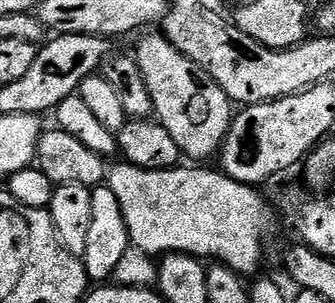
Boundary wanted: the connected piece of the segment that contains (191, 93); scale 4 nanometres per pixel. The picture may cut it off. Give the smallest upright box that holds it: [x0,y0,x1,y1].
[134,36,234,162]

